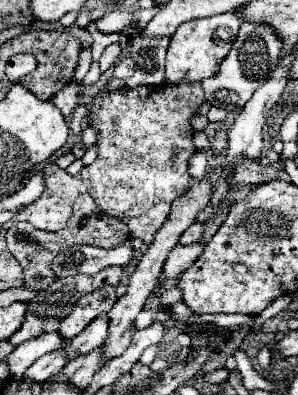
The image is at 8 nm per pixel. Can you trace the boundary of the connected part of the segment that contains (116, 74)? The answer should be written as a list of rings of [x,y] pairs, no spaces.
[[[127,56],[127,58],[123,58],[123,60],[113,68],[113,78],[123,80],[123,78],[133,76],[133,72],[135,72],[135,64],[133,64],[133,60]]]

